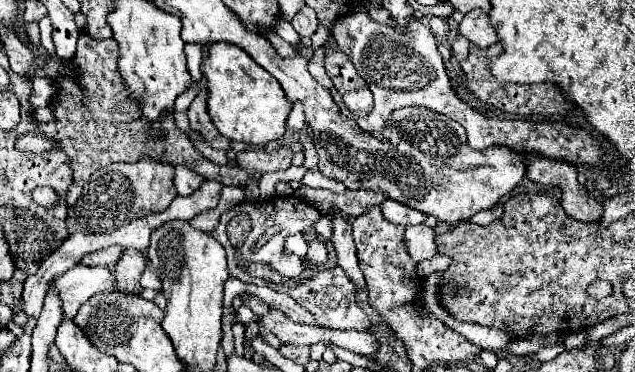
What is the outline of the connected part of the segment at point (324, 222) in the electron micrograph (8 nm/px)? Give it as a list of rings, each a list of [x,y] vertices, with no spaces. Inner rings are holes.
[[[322,214],[320,218],[318,218],[318,222],[316,222],[316,232],[322,236],[322,238],[330,238],[332,236],[332,222],[330,222],[330,218],[326,216],[326,214]]]

